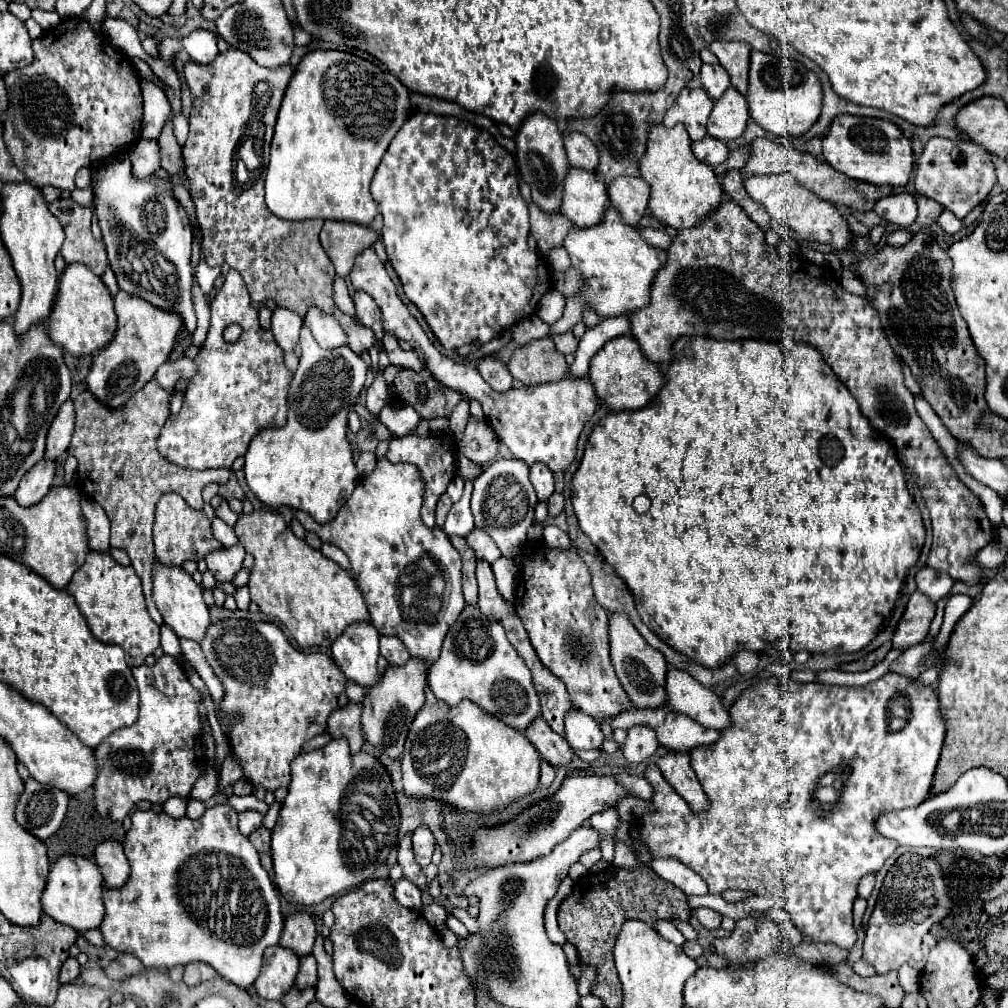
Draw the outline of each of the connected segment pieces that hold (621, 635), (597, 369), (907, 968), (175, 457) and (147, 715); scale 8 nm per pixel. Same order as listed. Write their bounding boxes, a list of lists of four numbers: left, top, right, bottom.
[[609,613,667,709],[589,335,663,411],[899,965,921,993],[157,271,291,469],[93,655,205,821]]

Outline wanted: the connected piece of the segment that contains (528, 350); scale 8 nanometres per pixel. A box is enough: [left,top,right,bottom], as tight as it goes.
[509,337,569,387]

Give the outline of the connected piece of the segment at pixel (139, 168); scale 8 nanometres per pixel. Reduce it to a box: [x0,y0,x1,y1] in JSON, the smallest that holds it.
[129,139,161,177]

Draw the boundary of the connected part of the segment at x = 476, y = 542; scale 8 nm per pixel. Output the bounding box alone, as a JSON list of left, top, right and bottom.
[465,527,499,561]

